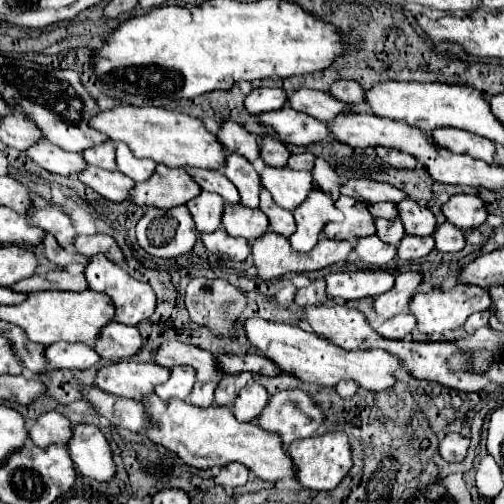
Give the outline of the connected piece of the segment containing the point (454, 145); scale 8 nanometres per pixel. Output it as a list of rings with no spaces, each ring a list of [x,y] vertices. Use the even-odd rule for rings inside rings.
[[[441,127],[429,133],[433,143],[437,147],[471,155],[473,159],[481,159],[485,163],[493,163],[495,155],[495,145],[489,139],[483,139],[479,135],[471,135],[469,131],[463,129],[453,129],[453,127]]]

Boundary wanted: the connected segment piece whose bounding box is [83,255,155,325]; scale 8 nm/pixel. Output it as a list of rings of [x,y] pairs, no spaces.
[[[103,255],[91,257],[89,263],[85,265],[83,273],[85,273],[85,279],[87,279],[91,291],[99,291],[99,293],[105,293],[105,295],[111,297],[111,301],[115,305],[113,321],[125,323],[125,325],[137,325],[139,321],[149,319],[153,315],[153,311],[155,311],[155,293],[153,293],[153,289],[149,285],[133,279],[123,267],[111,263],[107,257],[103,257]]]

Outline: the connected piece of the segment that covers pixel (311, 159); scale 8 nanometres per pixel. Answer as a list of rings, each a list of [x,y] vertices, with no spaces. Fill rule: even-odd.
[[[313,153],[291,155],[291,159],[289,159],[289,167],[291,169],[299,169],[299,171],[311,171],[313,163],[315,163],[315,155]]]

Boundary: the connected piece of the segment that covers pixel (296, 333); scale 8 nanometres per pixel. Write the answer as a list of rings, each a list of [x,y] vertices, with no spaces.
[[[259,317],[247,319],[243,323],[245,335],[251,347],[273,361],[281,373],[293,375],[305,383],[317,383],[321,387],[335,387],[339,381],[353,381],[357,387],[379,393],[383,389],[393,387],[401,377],[411,375],[397,355],[391,355],[383,349],[367,349],[367,351],[345,351],[327,339],[319,337],[313,331],[305,331],[299,325],[265,321]]]

